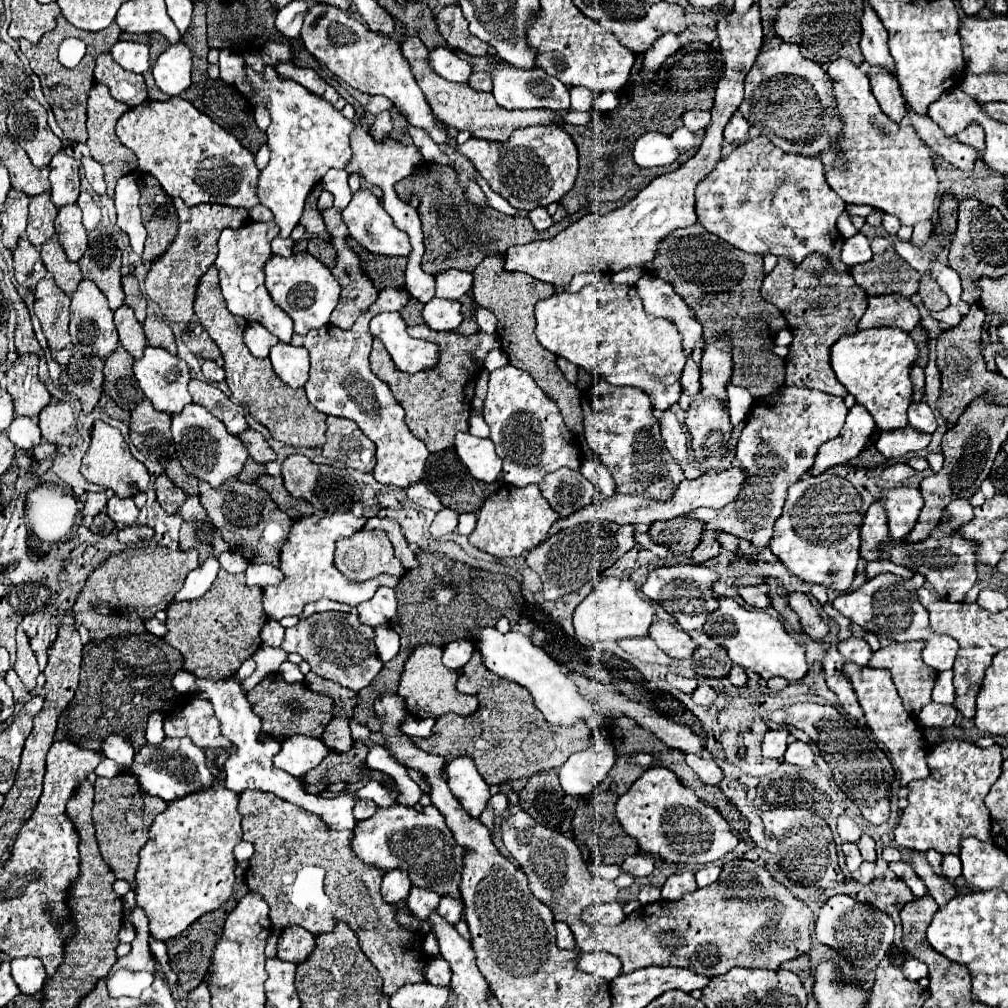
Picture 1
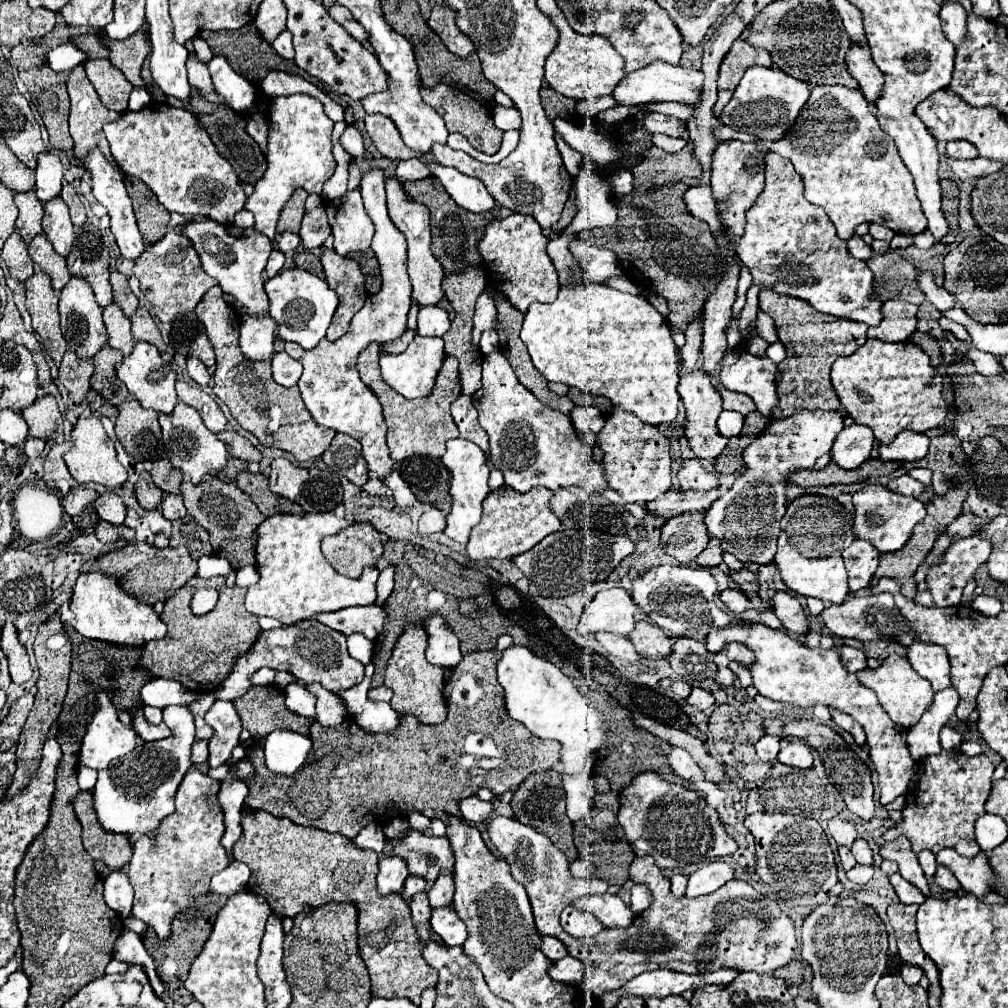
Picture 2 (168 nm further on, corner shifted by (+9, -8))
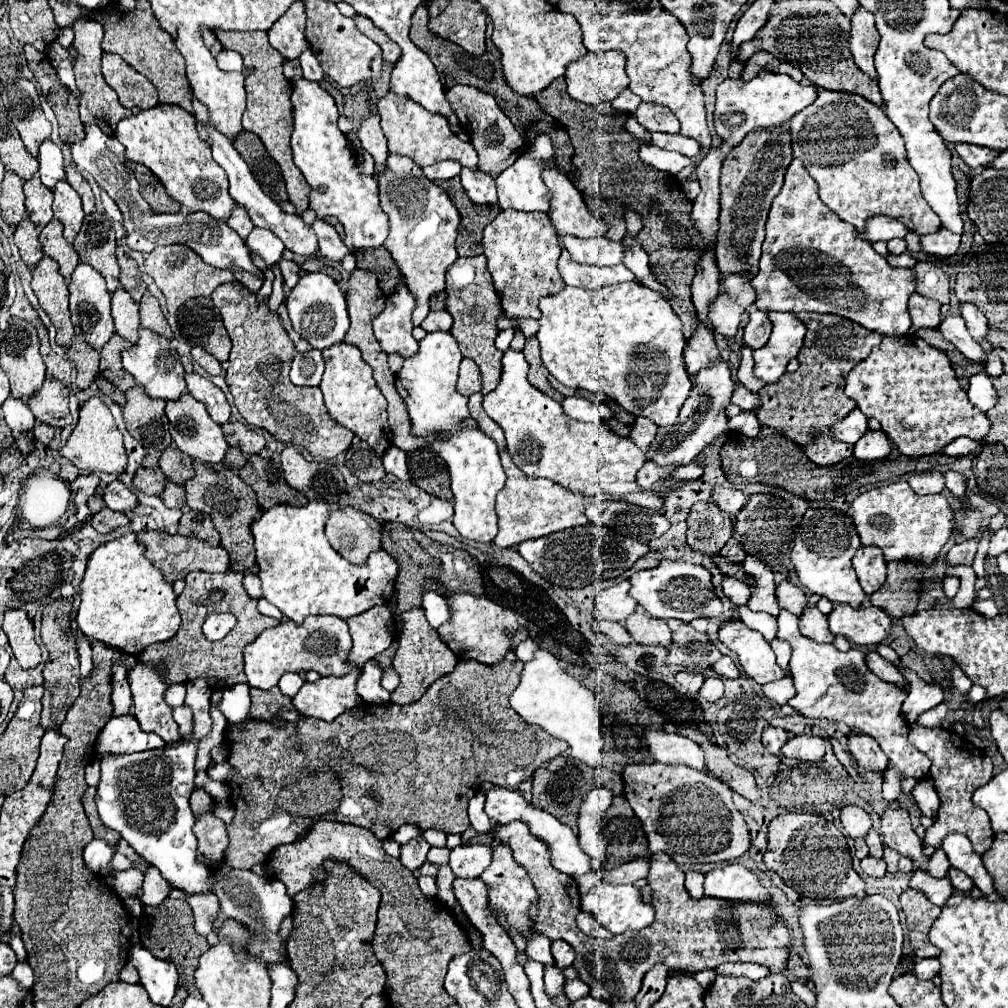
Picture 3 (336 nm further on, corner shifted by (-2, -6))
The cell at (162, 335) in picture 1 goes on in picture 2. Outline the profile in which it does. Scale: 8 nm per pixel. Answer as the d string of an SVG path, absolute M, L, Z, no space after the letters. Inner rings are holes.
M140 306L130 320L132 320L132 336L134 336L138 342L154 344L160 352L166 350L166 344L164 344L164 340L162 340L162 336L160 336L160 330L158 330L156 322L152 320L152 316L148 314L146 308Z

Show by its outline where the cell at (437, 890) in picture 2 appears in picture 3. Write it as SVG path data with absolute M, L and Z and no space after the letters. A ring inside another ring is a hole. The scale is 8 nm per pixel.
M459 844L451 850L449 866L457 878L477 878L491 864L491 846L485 844Z

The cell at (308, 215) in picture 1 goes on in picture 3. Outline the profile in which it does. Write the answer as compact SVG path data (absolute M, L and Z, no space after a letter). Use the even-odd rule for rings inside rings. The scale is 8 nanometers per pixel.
M213 30L217 40L225 50L233 50L243 58L245 90L247 90L247 110L243 114L243 130L253 132L261 138L267 154L281 166L281 174L287 184L289 202L297 208L297 214L303 214L309 204L309 188L303 180L303 174L293 164L291 156L291 132L293 132L293 104L291 104L291 82L283 76L285 58L269 44L267 32L225 32Z

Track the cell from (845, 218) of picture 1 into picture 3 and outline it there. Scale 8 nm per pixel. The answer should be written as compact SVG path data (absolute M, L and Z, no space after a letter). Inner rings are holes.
M821 90L817 100L809 104L803 112L791 118L791 138L793 138L793 156L803 160L809 174L819 184L821 200L845 222L855 228L863 228L867 216L885 214L903 222L915 234L929 234L941 228L939 216L929 208L919 190L917 172L911 168L905 156L905 142L899 136L899 130L885 116L883 108L871 104L869 100L835 90Z

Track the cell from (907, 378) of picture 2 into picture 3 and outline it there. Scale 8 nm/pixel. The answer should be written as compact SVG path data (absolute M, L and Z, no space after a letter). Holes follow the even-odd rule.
M919 336L883 338L883 342L849 372L845 394L857 402L867 418L881 422L887 438L895 442L905 456L939 454L959 436L979 442L991 426L987 414L969 402L947 354L929 346Z

